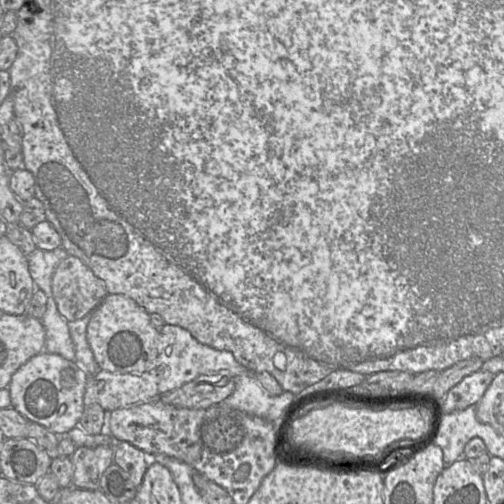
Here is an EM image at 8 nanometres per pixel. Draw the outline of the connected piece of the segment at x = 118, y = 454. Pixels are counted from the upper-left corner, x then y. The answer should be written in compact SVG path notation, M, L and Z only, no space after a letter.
M126 441L114 444L113 463L127 472L133 483L139 488L152 456Z

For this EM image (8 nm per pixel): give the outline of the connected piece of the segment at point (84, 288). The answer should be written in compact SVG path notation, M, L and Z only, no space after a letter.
M73 255L57 266L51 288L58 311L67 322L91 315L108 294L105 283Z

